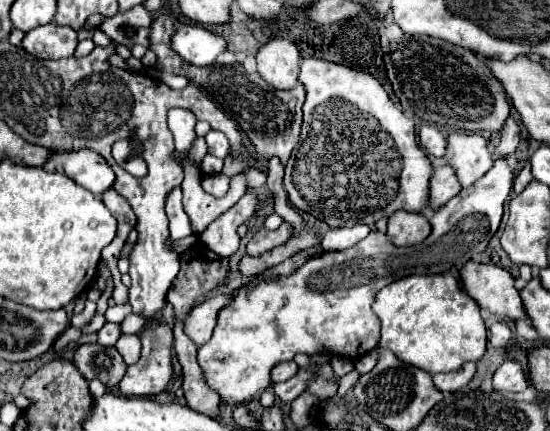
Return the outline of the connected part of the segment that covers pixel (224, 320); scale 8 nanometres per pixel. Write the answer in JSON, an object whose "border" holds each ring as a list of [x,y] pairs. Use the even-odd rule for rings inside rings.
{"border":[[[495,159],[495,165],[483,175],[475,185],[469,189],[461,189],[459,195],[455,195],[447,205],[435,211],[431,217],[431,235],[413,247],[395,247],[387,235],[371,231],[361,243],[357,243],[351,249],[345,251],[333,251],[323,253],[315,259],[309,259],[297,273],[291,277],[281,277],[275,281],[261,281],[251,279],[251,287],[239,293],[239,297],[233,299],[231,305],[227,305],[219,313],[219,323],[213,331],[213,337],[207,345],[199,347],[199,365],[205,371],[207,383],[211,389],[215,389],[221,399],[229,405],[239,405],[243,401],[253,399],[257,393],[267,389],[271,385],[271,369],[281,363],[293,359],[297,353],[319,353],[327,351],[329,355],[343,355],[349,357],[351,349],[357,349],[357,357],[371,351],[379,343],[379,317],[375,313],[367,315],[365,311],[357,309],[355,303],[373,303],[379,289],[385,285],[397,281],[399,277],[407,277],[413,273],[447,273],[451,269],[461,269],[463,263],[467,263],[475,253],[481,253],[491,237],[495,235],[501,215],[503,215],[503,203],[513,187],[513,167],[509,165],[509,159]]]}

